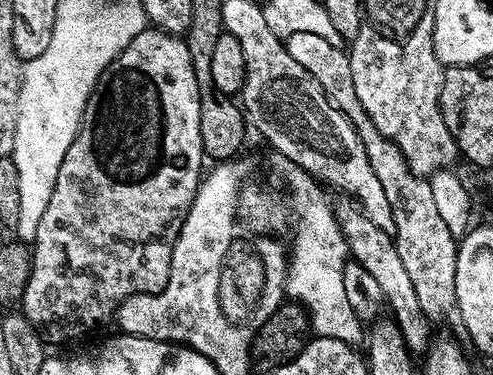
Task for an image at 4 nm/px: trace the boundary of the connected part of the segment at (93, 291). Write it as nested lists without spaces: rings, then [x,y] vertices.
[[[149,25],[142,33],[138,33],[138,37],[130,41],[130,45],[126,45],[126,49],[122,49],[119,57],[105,69],[100,80],[96,82],[84,110],[78,133],[70,149],[66,149],[66,157],[62,157],[58,181],[54,181],[54,193],[50,193],[50,205],[46,205],[42,221],[38,221],[38,233],[31,244],[32,272],[30,281],[26,281],[22,314],[34,324],[45,340],[52,342],[53,339],[56,343],[64,343],[67,339],[76,339],[79,335],[102,326],[107,319],[109,322],[115,316],[120,303],[131,295],[157,295],[159,291],[166,289],[166,281],[170,281],[170,261],[174,253],[174,244],[180,239],[180,230],[200,187],[202,172],[205,170],[204,163],[206,164],[206,156],[202,149],[200,128],[200,90],[194,77],[194,61],[190,57],[190,49],[181,36],[159,31]]]

